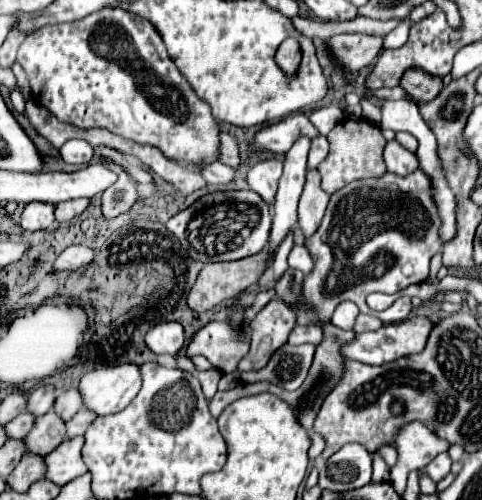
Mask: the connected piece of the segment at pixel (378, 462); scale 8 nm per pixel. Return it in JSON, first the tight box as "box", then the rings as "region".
{"box":[372,455,390,481],"region":[[[374,455],[374,473],[372,473],[372,481],[388,481],[390,479],[390,467],[384,463],[384,459],[380,455]]]}

